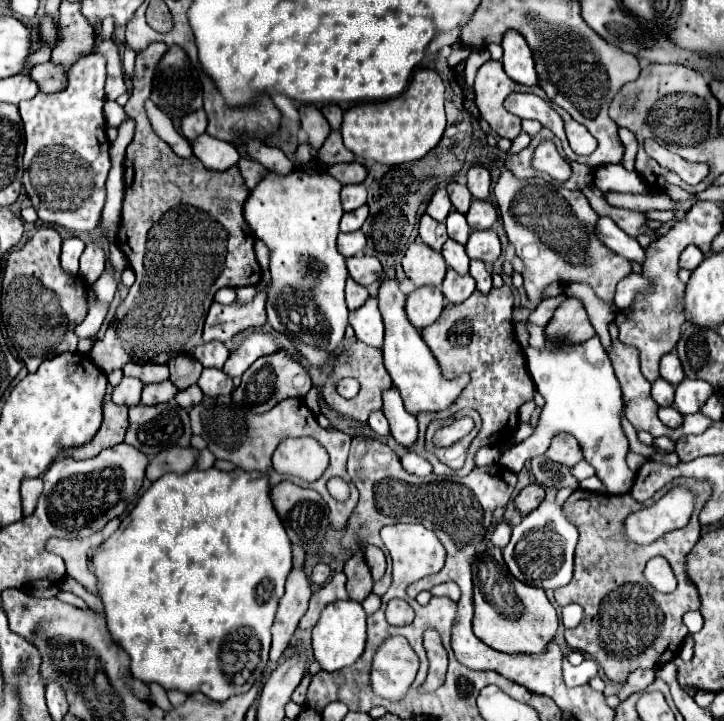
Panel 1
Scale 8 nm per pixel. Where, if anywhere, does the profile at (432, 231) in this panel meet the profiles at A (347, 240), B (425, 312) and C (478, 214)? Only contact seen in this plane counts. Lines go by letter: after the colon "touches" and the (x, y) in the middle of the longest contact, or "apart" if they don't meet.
A: apart
B: apart
C: apart

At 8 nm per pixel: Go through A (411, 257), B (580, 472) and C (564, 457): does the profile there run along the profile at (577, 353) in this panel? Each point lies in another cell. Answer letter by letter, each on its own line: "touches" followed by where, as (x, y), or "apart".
A: apart
B: touches (591, 465)
C: touches (569, 434)

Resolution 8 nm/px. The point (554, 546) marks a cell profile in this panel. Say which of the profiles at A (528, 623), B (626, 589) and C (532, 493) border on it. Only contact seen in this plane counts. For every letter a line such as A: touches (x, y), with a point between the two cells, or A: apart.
A: touches (517, 578)
B: touches (574, 548)
C: touches (533, 509)

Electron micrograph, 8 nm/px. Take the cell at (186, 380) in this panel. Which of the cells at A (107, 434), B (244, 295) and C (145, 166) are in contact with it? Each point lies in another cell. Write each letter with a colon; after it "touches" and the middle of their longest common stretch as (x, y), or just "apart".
A: apart
B: apart
C: touches (177, 355)

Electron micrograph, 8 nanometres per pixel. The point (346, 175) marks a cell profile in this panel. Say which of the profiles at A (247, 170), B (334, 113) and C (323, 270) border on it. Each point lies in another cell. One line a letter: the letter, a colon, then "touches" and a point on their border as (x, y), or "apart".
A: apart
B: apart
C: touches (335, 178)

